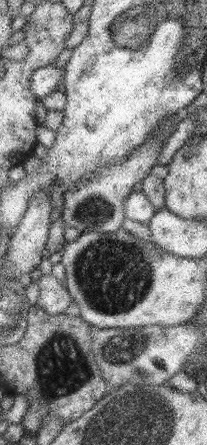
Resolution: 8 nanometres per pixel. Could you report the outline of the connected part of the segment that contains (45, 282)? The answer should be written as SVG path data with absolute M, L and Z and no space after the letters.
M42 275L38 280L38 285L40 286L40 295L36 304L47 314L61 314L73 304L73 297L66 285L54 275Z

